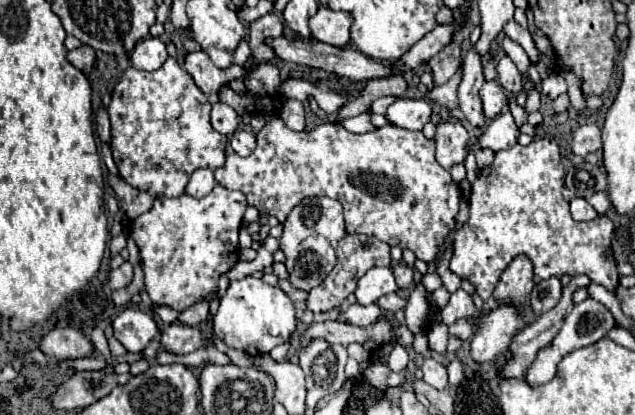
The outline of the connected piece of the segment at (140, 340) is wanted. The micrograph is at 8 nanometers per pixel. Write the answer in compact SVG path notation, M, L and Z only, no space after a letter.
M126 308L116 316L112 326L118 342L122 342L122 346L134 354L140 354L148 346L148 342L158 334L152 310Z

